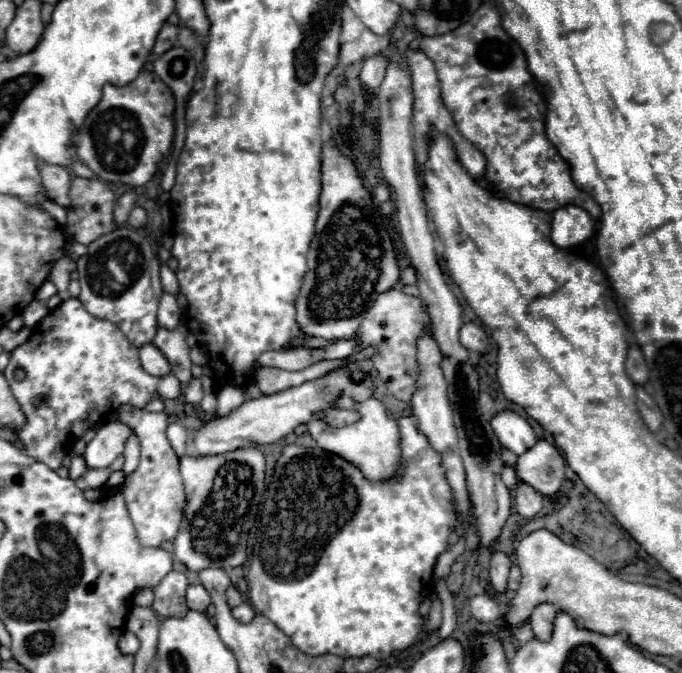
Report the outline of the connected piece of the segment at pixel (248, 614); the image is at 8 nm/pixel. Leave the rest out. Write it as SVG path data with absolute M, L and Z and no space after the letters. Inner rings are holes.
M243 602L243 604L235 606L235 608L231 610L231 614L233 614L233 618L237 618L239 622L251 622L253 616L255 616L255 610L253 610L247 602Z

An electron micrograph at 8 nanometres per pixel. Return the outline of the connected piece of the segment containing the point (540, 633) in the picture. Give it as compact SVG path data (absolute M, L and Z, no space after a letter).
M541 604L541 606L537 606L537 608L533 610L531 628L533 628L533 634L535 634L541 642L551 640L555 614L557 614L557 608L553 608L551 604Z

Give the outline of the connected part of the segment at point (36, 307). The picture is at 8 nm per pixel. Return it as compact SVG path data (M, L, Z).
M33 300L33 302L25 308L25 312L23 312L23 322L25 322L25 326L27 326L27 328L37 326L37 324L45 318L47 312L49 312L49 308L47 308L43 302Z

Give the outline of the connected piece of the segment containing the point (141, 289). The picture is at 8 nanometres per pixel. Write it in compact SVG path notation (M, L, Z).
M119 226L119 230L99 236L87 246L87 250L89 252L77 260L81 284L79 300L95 318L117 324L137 348L149 344L157 332L157 298L163 294L159 280L159 258L149 240L129 226Z

